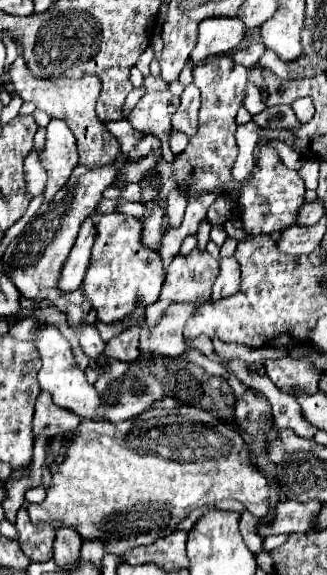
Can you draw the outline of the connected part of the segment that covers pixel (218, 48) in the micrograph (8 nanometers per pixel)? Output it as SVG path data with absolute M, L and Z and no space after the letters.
M210 17L204 19L198 27L198 43L190 55L194 63L204 61L206 57L224 55L238 47L244 39L244 23L236 17Z

